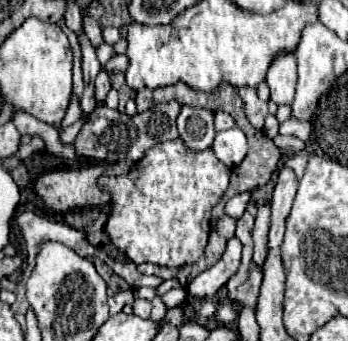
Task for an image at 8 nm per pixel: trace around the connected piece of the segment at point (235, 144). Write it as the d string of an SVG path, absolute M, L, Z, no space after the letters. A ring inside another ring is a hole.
M233 127L233 129L227 129L227 131L219 131L211 149L215 151L215 155L227 167L237 167L247 155L245 133L239 127Z

